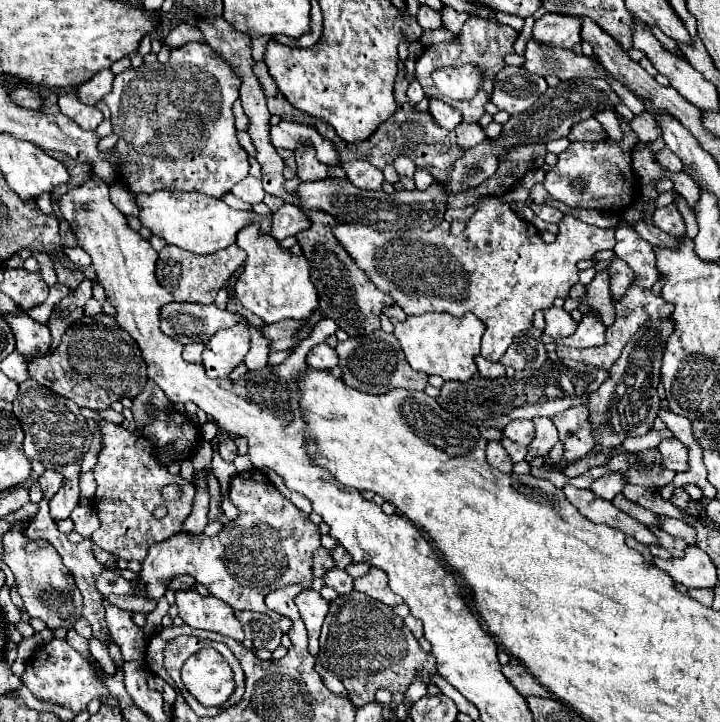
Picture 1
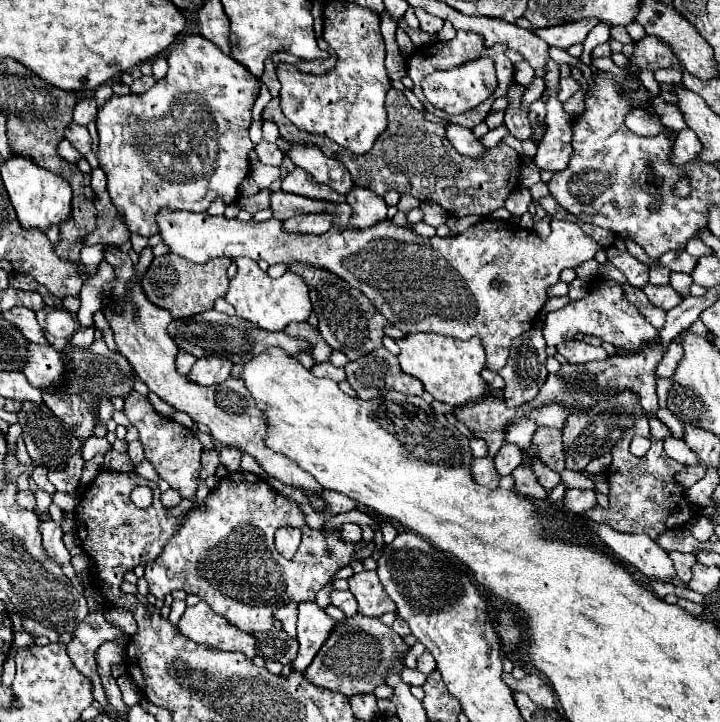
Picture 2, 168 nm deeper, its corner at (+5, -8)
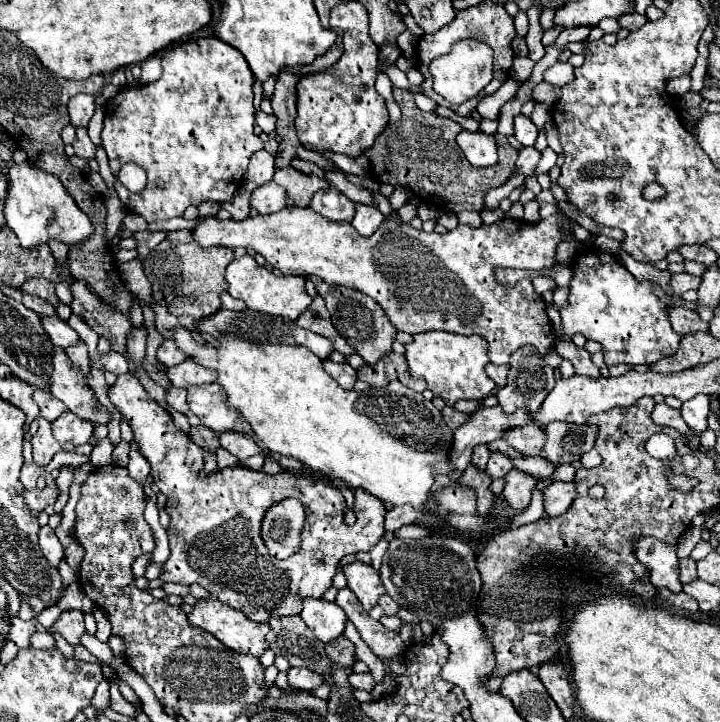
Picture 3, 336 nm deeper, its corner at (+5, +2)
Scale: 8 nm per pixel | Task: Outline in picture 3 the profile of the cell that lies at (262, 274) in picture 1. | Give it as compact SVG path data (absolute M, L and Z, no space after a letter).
M249 254L235 258L227 266L225 278L229 282L229 294L233 298L243 300L247 304L247 308L257 310L257 312L297 320L299 314L311 304L311 296L305 292L305 278L301 278L301 276L277 276L271 270L267 270L265 266L259 266L255 262L255 258Z

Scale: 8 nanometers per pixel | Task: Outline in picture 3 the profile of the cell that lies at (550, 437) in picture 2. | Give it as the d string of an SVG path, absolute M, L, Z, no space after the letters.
M525 424L519 428L511 428L503 434L503 440L507 440L507 444L525 454L525 456L537 456L543 442L545 442L545 432L541 426L535 424Z

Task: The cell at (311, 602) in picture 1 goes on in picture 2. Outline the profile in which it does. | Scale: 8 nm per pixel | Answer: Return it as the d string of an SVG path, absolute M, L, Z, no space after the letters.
M301 602L299 604L299 618L297 618L297 640L299 640L299 654L293 662L293 670L305 670L323 642L327 640L329 632L333 630L335 620L325 614L317 602Z

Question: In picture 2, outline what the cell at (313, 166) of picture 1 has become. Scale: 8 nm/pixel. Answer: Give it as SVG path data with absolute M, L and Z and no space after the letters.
M295 168L293 172L287 174L287 178L283 180L283 190L291 192L291 194L319 198L319 200L331 200L331 202L345 200L345 196L335 194L335 190L331 190L331 186L323 186L321 182L315 182L315 178L311 178L307 174L307 170L303 170L303 168Z

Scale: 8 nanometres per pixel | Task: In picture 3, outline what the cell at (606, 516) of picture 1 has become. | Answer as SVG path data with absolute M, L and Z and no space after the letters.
M641 538L635 546L635 554L639 562L649 568L651 582L655 588L669 588L671 592L683 590L675 548L655 538Z

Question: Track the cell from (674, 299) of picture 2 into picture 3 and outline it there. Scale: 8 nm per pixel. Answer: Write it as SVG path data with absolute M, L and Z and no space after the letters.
M687 272L673 274L673 278L671 278L671 288L675 290L675 294L683 294L687 290L697 290L699 284L701 284L701 276L693 276Z

